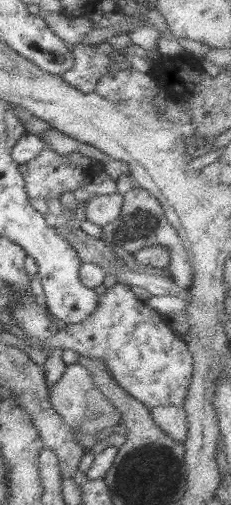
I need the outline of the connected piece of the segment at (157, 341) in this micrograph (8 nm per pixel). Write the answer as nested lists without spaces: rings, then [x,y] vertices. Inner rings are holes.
[[[115,283],[97,297],[98,306],[86,320],[82,320],[80,324],[61,325],[54,335],[46,338],[44,347],[72,350],[74,353],[86,355],[88,359],[102,361],[115,384],[148,409],[160,405],[183,408],[184,396],[187,394],[192,374],[192,355],[188,351],[186,341],[170,330],[165,317],[148,308],[143,301],[136,299],[126,284]]]

